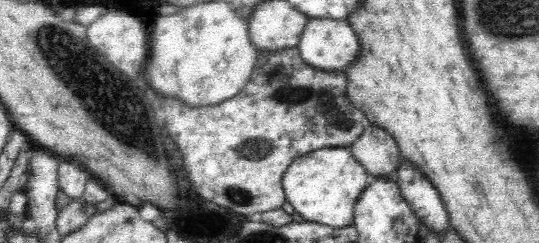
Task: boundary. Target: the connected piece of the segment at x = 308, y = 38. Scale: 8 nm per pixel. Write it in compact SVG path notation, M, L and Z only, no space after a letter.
M311 18L307 20L296 47L303 61L310 67L345 71L359 53L359 40L346 19Z

